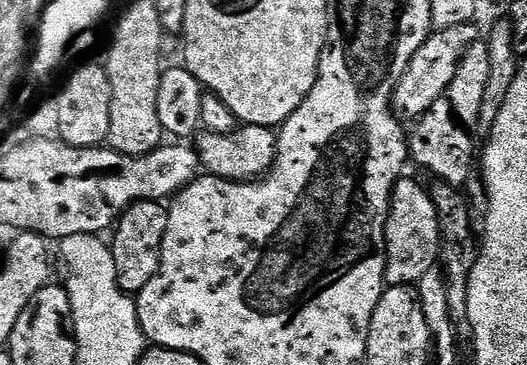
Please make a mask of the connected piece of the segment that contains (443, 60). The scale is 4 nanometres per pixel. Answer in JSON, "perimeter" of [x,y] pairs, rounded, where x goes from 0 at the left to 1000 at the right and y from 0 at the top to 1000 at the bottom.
{"perimeter":[[[860,66],[854,77],[818,85],[805,126],[797,126],[797,137],[782,148],[782,170],[774,170],[759,225],[748,238],[744,296],[757,321],[799,323],[844,258],[858,214],[865,208],[877,151],[903,107],[903,90],[896,79],[892,66]]]}

